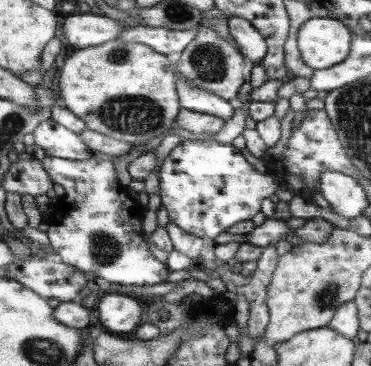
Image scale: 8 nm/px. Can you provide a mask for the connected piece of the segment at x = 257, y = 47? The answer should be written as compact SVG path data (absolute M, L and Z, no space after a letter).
M241 17L228 19L228 28L241 53L251 59L253 66L261 64L269 49L265 37L247 19Z

